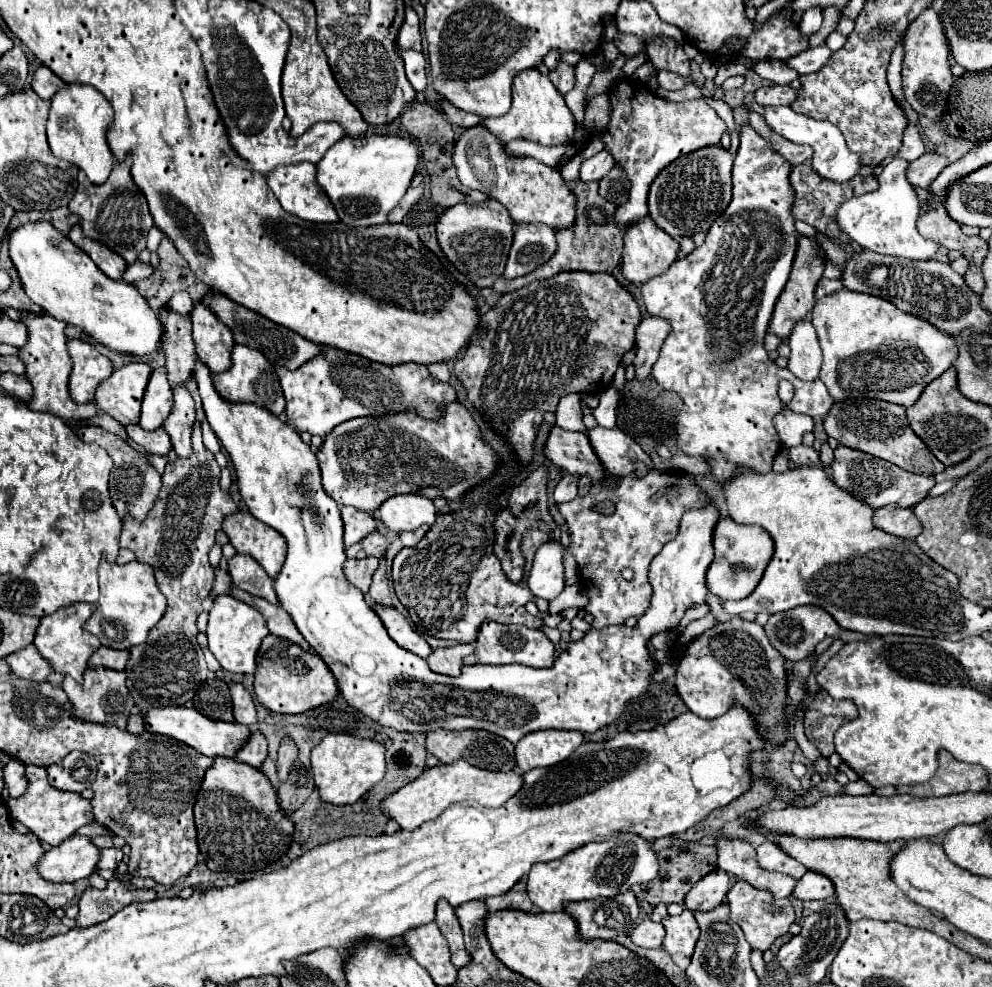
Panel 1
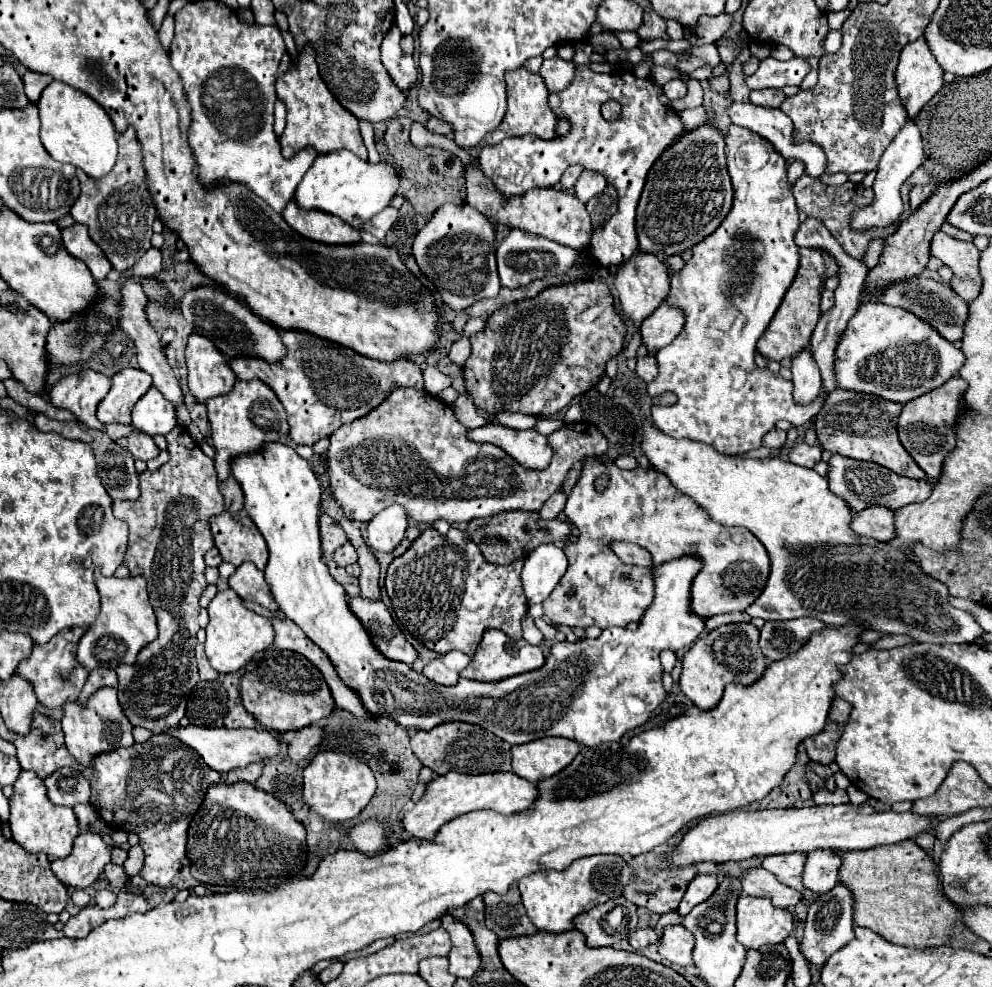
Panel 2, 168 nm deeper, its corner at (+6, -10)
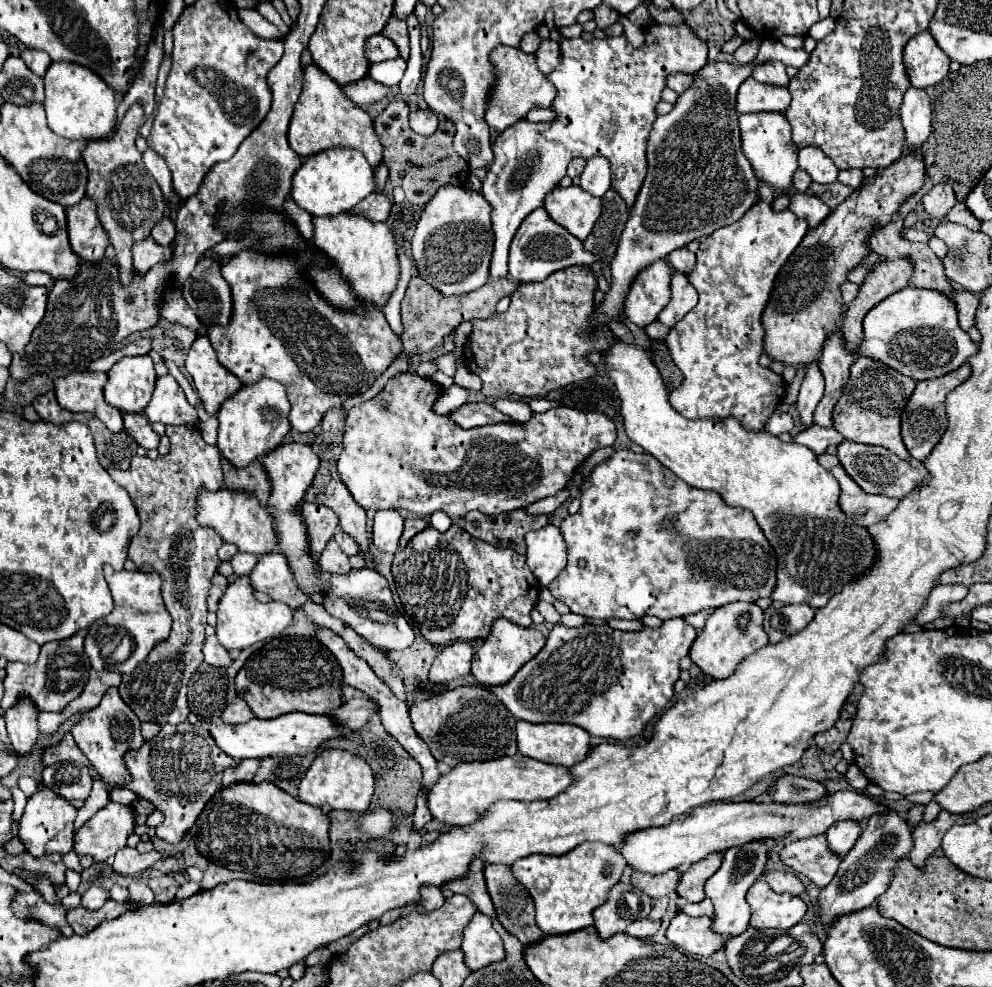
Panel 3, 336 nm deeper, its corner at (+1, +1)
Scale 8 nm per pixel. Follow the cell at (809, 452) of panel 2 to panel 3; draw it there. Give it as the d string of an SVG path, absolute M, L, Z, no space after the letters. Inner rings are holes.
M810 425L808 429L800 431L794 437L794 441L800 445L806 445L810 451L820 455L826 451L828 445L840 445L844 441L844 437L840 433L836 433L836 429L824 429L818 425Z

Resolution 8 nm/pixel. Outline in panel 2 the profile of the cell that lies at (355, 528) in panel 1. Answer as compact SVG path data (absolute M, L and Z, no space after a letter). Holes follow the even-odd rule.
M327 514L319 516L319 536L321 536L321 552L323 556L331 556L341 544L347 542L347 536L339 524Z

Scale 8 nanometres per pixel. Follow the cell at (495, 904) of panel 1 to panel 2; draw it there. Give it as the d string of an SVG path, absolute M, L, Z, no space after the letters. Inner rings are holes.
M511 884L509 892L499 896L495 892L485 892L485 922L499 938L517 938L517 936L531 936L535 934L535 926L531 924L517 884Z

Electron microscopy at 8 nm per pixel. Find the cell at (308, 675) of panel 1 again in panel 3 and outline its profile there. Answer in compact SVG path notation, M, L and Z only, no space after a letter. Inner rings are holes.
M290 635L290 637L278 637L272 641L266 641L248 657L244 667L236 675L238 695L246 699L246 703L252 707L252 713L258 719L274 719L278 715L286 715L294 711L310 713L310 715L324 715L342 705L340 687L342 687L340 665L332 657L332 653L328 653L328 649L324 649L324 645L320 645L320 641L316 641L314 637Z

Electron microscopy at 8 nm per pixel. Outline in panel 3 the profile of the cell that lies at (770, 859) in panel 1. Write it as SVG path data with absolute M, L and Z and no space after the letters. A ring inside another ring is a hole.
M826 837L794 841L782 847L780 861L800 875L806 875L818 889L824 889L840 865L840 857L828 851Z

